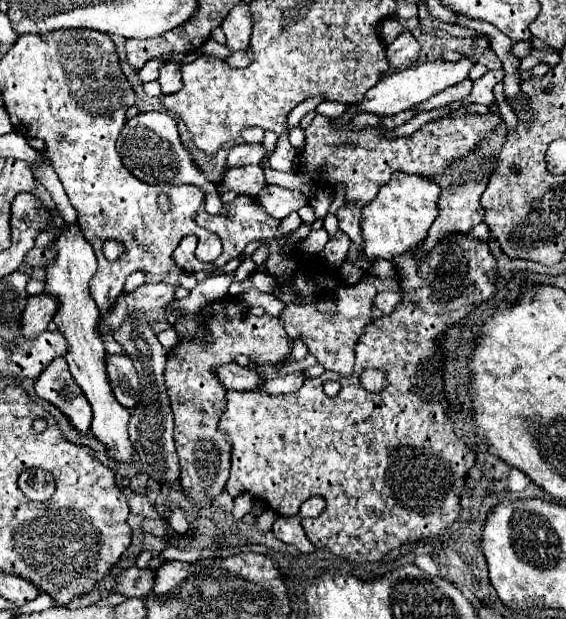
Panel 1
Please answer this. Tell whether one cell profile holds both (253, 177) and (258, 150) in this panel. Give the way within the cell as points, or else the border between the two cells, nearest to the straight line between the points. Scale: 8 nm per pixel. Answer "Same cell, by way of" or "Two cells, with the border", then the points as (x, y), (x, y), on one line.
Two cells, with the border (227, 168), (245, 167), (246, 165), (260, 164)

